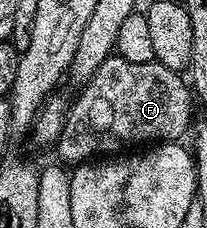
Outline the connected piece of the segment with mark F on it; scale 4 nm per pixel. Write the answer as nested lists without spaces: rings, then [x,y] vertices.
[[[112,55],[79,92],[82,93],[79,94],[78,101],[69,105],[64,130],[56,145],[59,156],[57,159],[66,166],[77,166],[93,161],[103,154],[118,154],[151,142],[178,142],[190,128],[191,85],[179,73],[168,70],[168,66],[158,63],[157,60],[137,64],[128,62],[128,58]]]

